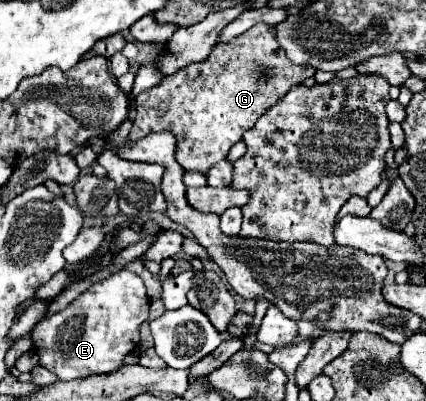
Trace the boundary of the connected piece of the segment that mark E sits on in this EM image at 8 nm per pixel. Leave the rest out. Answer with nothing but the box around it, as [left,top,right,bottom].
[34,271,150,381]

